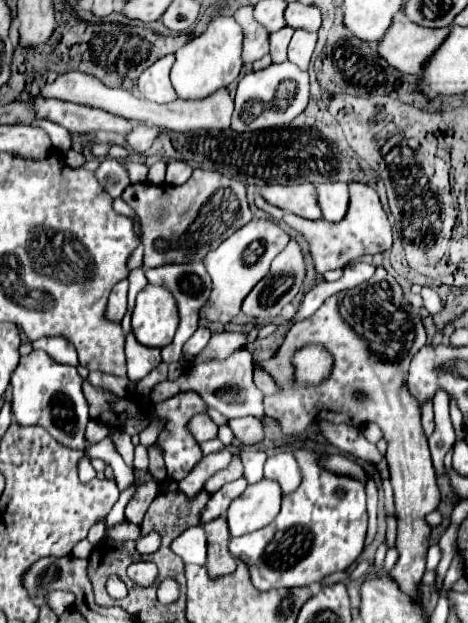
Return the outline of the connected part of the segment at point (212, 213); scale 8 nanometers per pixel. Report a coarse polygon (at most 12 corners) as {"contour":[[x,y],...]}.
{"contour":[[195,169],[129,185],[143,267],[201,261],[253,219],[245,187]]}

